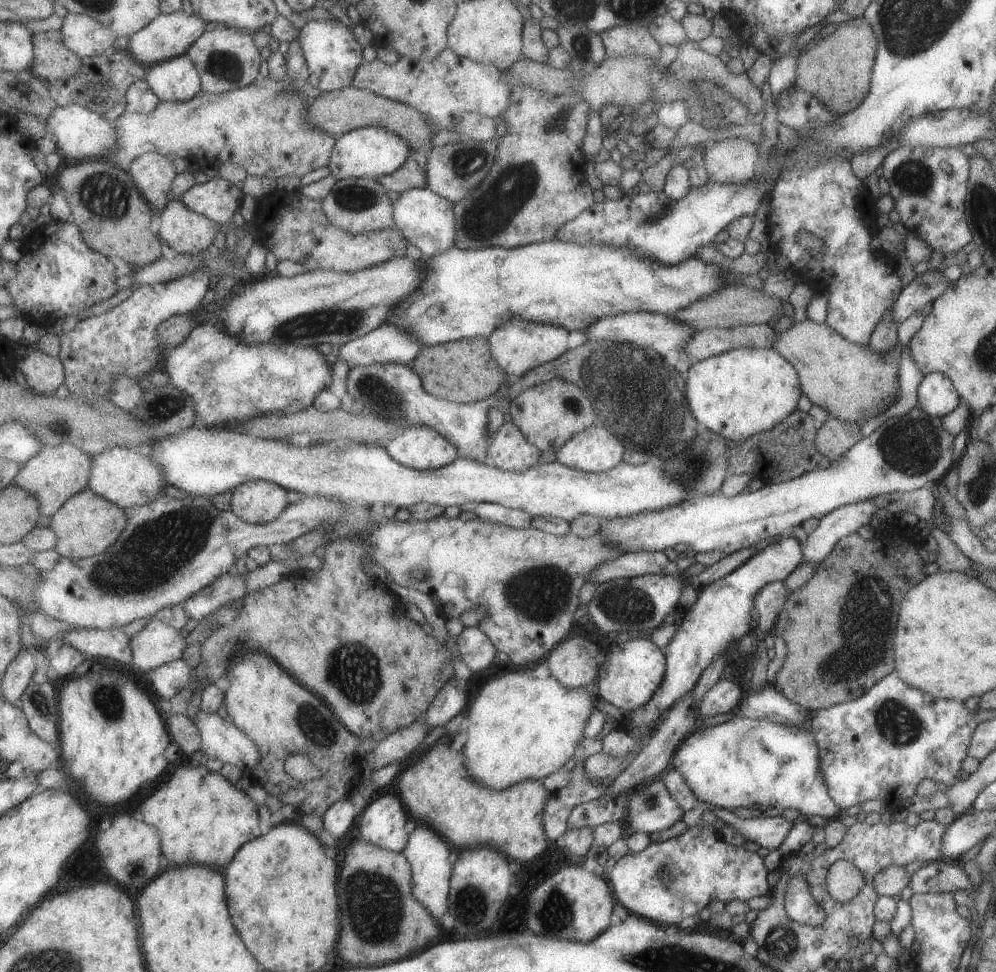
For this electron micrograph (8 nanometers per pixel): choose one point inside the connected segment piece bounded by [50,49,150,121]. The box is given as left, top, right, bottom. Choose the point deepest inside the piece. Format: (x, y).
(102, 85)

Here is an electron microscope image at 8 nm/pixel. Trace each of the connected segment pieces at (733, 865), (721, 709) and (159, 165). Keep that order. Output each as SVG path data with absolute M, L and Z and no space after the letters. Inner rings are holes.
M709 824L686 827L678 836L671 837L663 842L649 843L643 850L633 853L628 852L618 858L609 874L605 878L612 884L613 896L633 915L639 915L647 920L652 920L660 925L677 926L683 918L699 914L710 900L728 903L731 900L745 900L763 896L769 892L767 887L767 869L763 859L755 852L747 851L742 846L730 845L719 834L719 830ZM659 867L667 867L674 879L664 885L658 875Z
M725 679L718 680L703 695L698 706L698 712L703 718L725 714L729 710L735 712L742 699L743 692L735 682Z
M160 152L142 154L131 163L129 174L134 178L141 192L143 192L143 196L160 213L167 208L169 203L175 200L172 188L176 182L176 164L169 157L163 156Z

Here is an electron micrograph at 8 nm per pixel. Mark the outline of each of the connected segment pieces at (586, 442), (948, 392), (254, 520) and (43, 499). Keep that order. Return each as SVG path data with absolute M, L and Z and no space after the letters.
M597 423L577 433L556 456L562 465L588 473L600 473L619 464L621 454L621 442Z
M936 372L923 376L916 389L916 398L919 408L933 418L949 414L961 402L952 382Z
M252 480L233 492L232 510L251 524L272 523L288 510L289 491L275 482Z
M47 446L25 464L24 469L17 475L17 486L29 490L40 500L42 515L53 516L72 496L79 495L89 488L94 458L79 446Z

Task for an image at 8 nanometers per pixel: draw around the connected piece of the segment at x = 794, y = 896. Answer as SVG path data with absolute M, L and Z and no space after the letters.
M799 875L791 877L789 881L784 896L784 909L791 920L802 925L816 927L824 922L823 909L811 896L806 880Z

